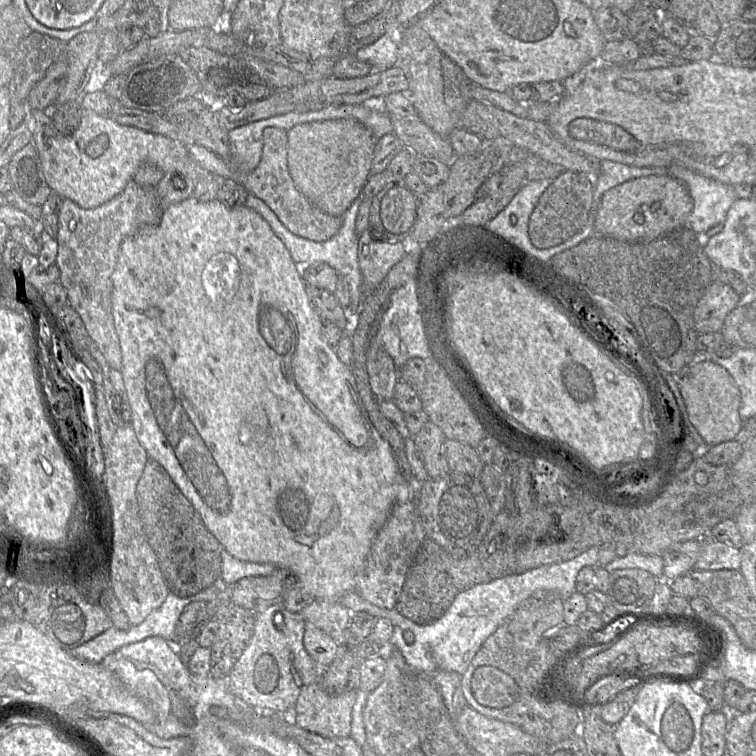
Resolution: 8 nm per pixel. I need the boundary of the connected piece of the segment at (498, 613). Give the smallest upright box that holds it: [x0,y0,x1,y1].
[338,546,599,675]

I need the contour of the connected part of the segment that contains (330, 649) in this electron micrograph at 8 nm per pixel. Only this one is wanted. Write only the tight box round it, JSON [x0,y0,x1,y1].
[303,623,340,669]

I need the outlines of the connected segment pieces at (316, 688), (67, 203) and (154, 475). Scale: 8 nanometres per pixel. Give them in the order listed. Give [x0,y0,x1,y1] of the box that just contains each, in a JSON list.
[[289,681,356,738],[57,179,163,369],[136,457,223,598]]

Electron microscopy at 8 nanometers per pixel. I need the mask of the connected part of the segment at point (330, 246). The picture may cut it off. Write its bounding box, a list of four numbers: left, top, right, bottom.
[245,193,365,316]

